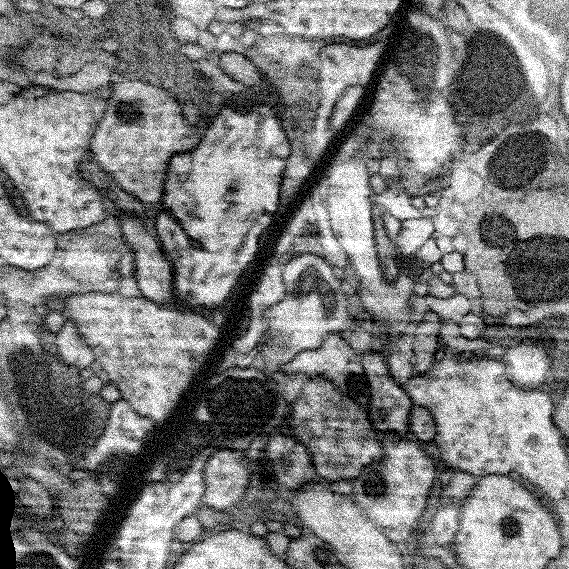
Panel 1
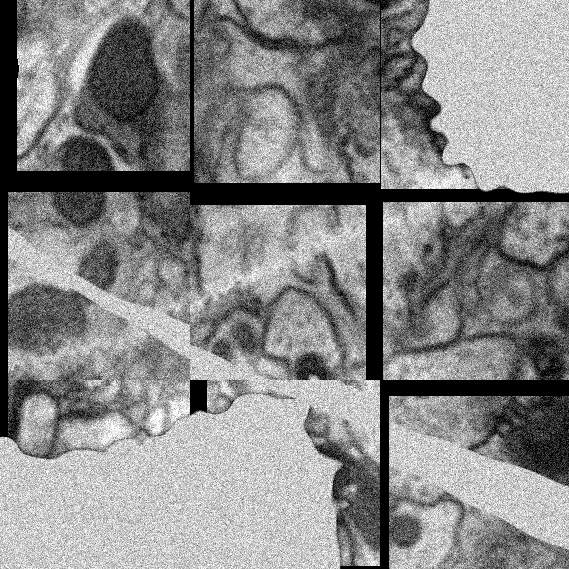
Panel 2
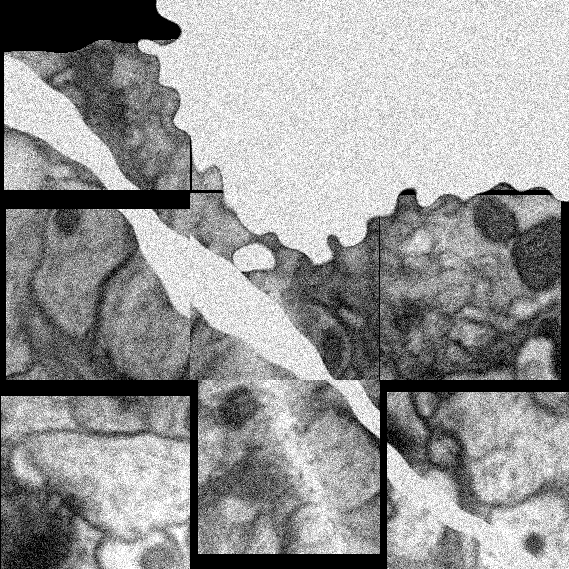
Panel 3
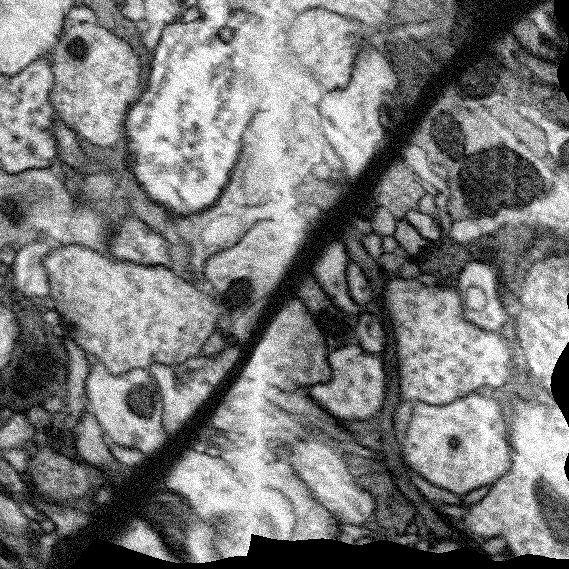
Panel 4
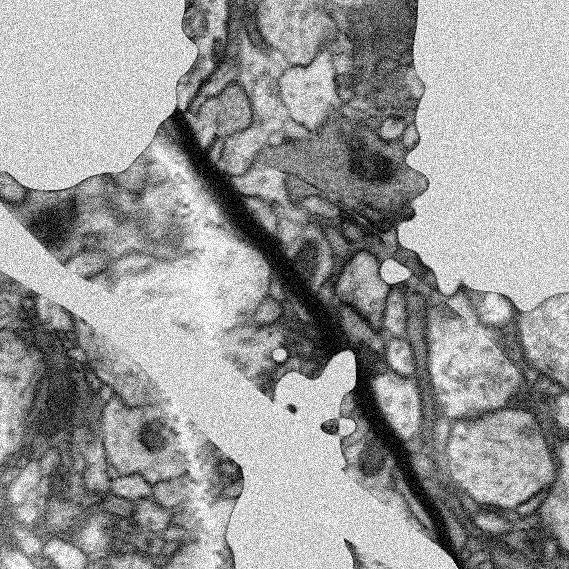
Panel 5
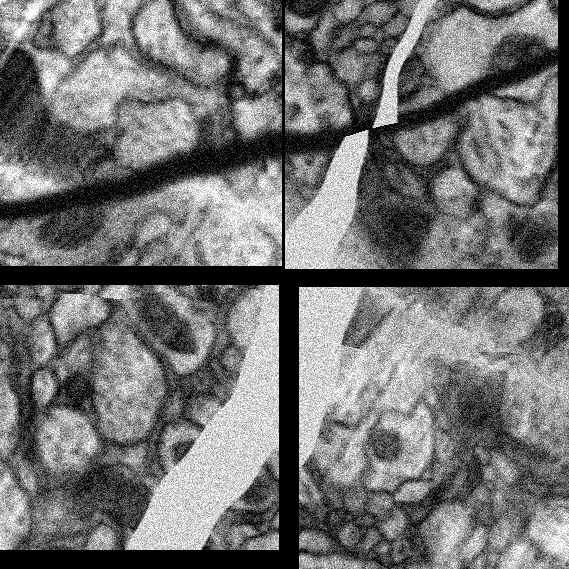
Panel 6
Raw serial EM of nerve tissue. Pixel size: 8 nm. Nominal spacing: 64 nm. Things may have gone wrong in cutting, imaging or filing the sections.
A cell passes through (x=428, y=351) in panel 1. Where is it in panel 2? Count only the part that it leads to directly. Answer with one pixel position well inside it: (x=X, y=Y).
(x=135, y=390)

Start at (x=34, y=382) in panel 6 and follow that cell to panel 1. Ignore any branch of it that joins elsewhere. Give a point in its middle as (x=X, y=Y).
(x=422, y=426)

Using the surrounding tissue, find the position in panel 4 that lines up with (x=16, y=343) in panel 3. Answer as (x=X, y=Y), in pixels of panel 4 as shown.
(x=38, y=139)

